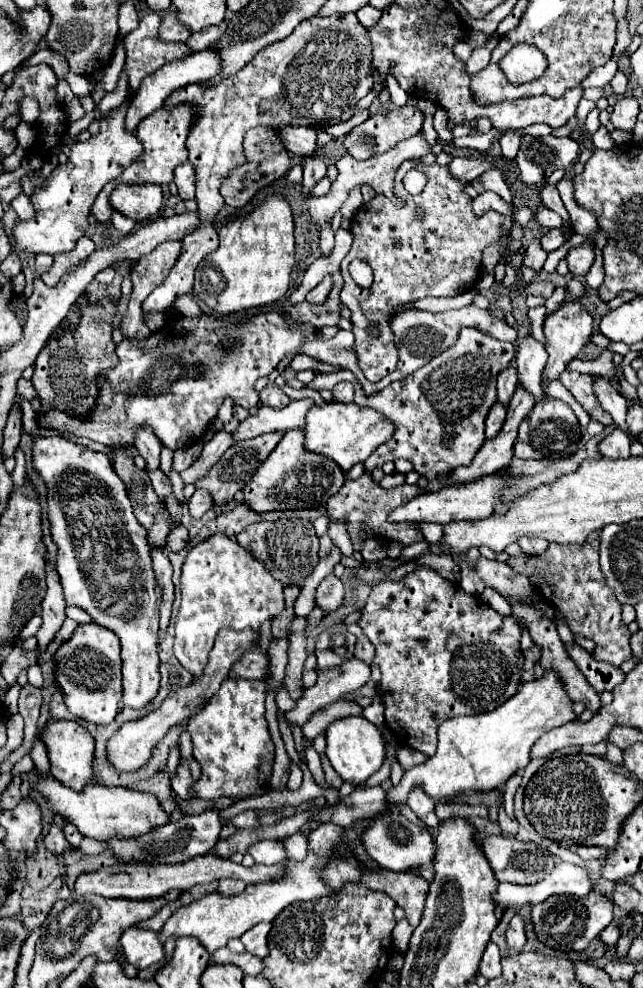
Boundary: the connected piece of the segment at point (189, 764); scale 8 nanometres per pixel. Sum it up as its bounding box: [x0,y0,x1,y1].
[171,758,201,800]

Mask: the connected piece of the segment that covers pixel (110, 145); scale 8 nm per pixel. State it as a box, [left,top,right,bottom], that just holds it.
[13,102,141,254]

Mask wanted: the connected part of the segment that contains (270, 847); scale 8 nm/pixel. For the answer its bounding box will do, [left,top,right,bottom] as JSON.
[247,840,285,864]

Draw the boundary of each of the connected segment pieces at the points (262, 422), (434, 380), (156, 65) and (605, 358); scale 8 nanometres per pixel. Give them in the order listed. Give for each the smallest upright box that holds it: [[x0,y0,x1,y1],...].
[[233,400,313,444],[306,328,515,480],[123,14,189,92],[567,350,619,382]]

